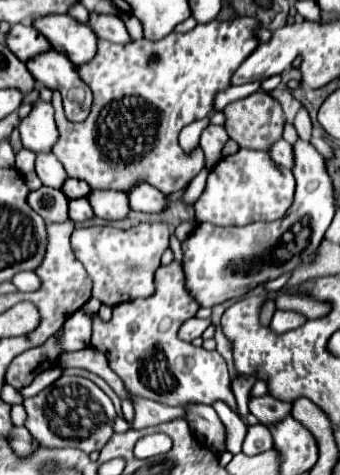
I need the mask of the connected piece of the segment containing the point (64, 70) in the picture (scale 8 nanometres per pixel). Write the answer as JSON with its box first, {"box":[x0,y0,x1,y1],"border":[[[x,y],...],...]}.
{"box":[25,49,91,123],"border":[[[49,49],[47,53],[31,57],[25,65],[37,83],[49,89],[59,89],[59,93],[63,95],[65,115],[73,123],[87,119],[91,107],[91,93],[87,85],[77,77],[73,63],[65,55]]]}

